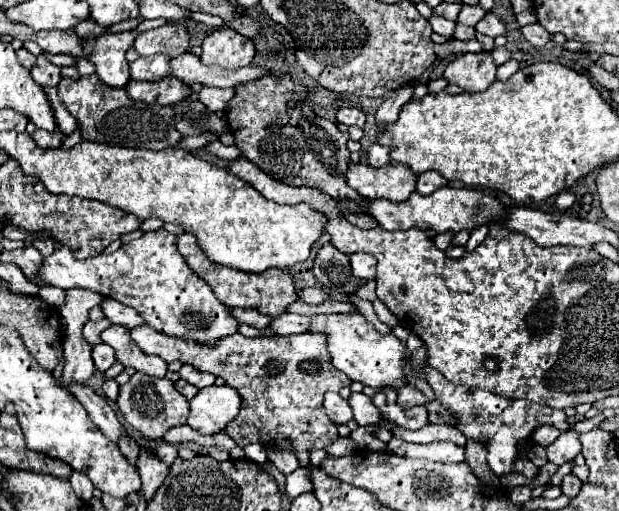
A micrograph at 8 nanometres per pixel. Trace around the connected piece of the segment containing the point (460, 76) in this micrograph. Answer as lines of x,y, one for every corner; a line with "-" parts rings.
488,52
462,54
446,66
444,78
466,92
482,92
496,80
496,64

